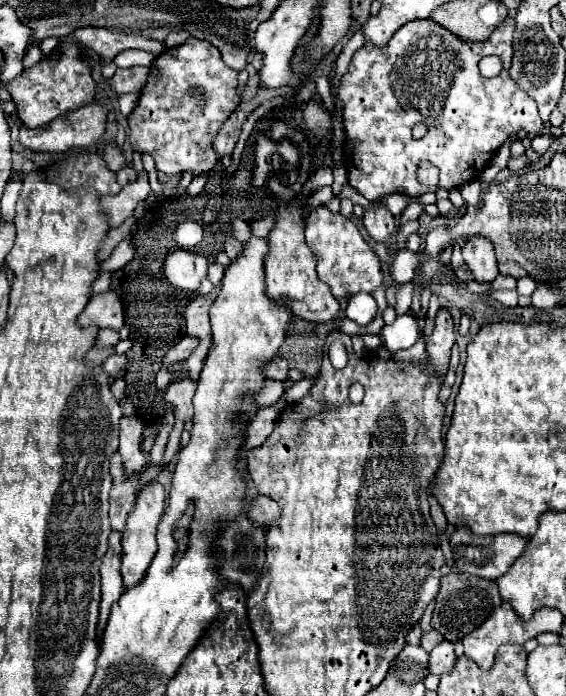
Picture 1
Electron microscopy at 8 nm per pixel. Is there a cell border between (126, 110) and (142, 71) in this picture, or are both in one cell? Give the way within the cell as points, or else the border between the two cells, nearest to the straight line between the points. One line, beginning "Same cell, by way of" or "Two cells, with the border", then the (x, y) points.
Two cells, with the border (116, 98), (128, 93), (140, 95)

